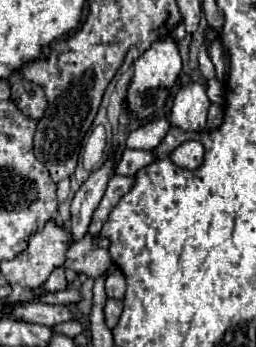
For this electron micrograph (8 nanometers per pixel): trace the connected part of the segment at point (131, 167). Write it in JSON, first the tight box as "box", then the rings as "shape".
{"box":[114,150,154,176],"shape":[[[124,150],[120,162],[114,168],[114,174],[122,174],[122,176],[134,176],[140,168],[144,168],[146,164],[154,162],[154,152],[146,152],[146,150]]]}

